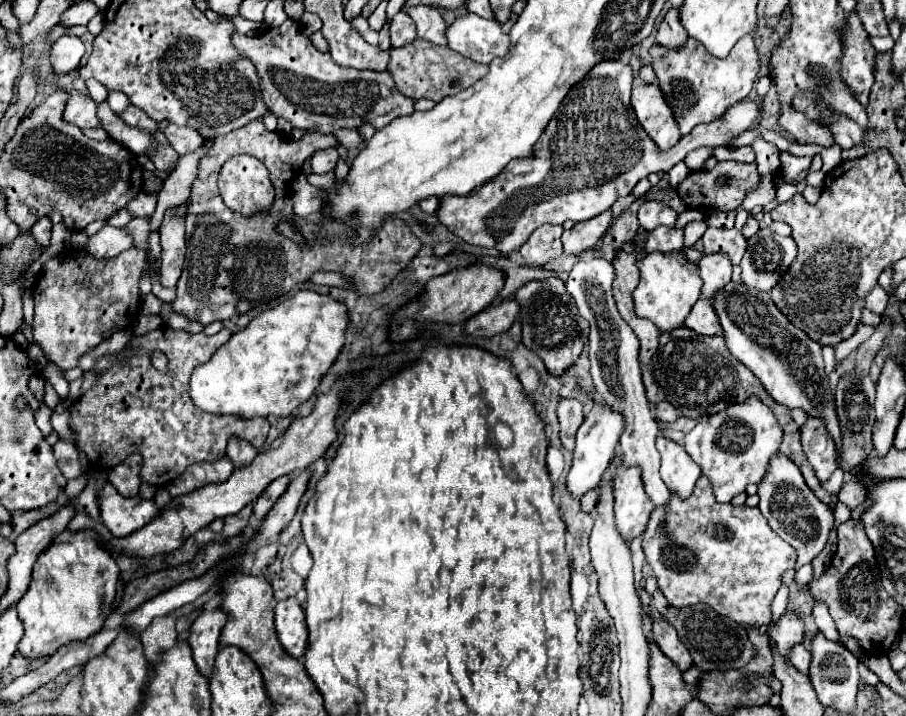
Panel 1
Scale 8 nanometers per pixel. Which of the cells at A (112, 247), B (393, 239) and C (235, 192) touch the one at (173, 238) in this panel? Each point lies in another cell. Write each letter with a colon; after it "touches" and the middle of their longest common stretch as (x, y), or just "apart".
A: apart
B: touches (185, 252)
C: apart

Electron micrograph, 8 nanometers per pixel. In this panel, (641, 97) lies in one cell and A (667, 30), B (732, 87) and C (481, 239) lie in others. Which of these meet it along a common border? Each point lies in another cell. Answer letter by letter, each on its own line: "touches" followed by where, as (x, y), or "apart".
A: apart
B: touches (669, 105)
C: touches (642, 125)

